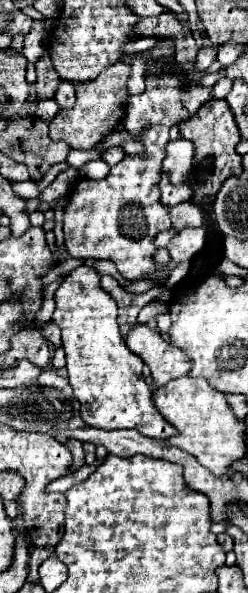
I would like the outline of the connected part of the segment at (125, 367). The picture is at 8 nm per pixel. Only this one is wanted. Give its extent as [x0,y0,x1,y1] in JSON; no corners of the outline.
[52,265,176,439]

